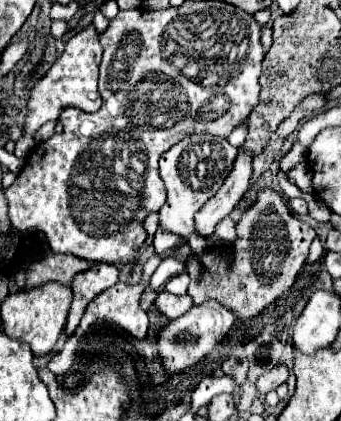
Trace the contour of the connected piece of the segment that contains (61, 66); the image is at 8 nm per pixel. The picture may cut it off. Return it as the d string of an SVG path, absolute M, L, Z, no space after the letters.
M93 25L87 27L85 31L77 33L67 43L63 55L53 63L53 67L47 71L47 75L35 83L35 87L31 91L29 105L27 105L27 117L25 117L27 135L23 135L17 143L29 143L29 151L31 151L31 139L37 133L37 129L41 125L45 125L47 121L57 121L61 111L73 103L77 109L81 109L85 113L93 113L101 107L103 101L97 91L101 55L103 55L103 47L99 43L99 33L95 31Z

